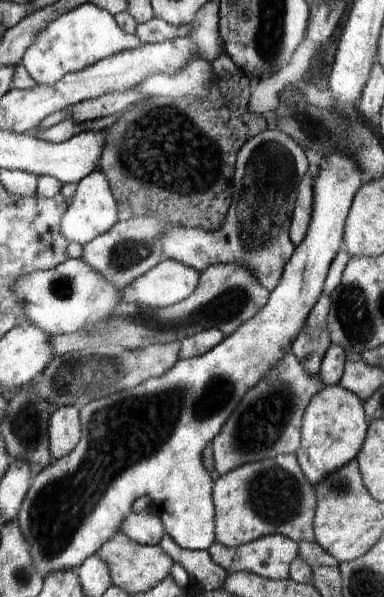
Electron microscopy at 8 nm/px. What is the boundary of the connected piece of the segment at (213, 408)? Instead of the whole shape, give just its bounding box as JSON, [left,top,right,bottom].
[17,152,365,579]

